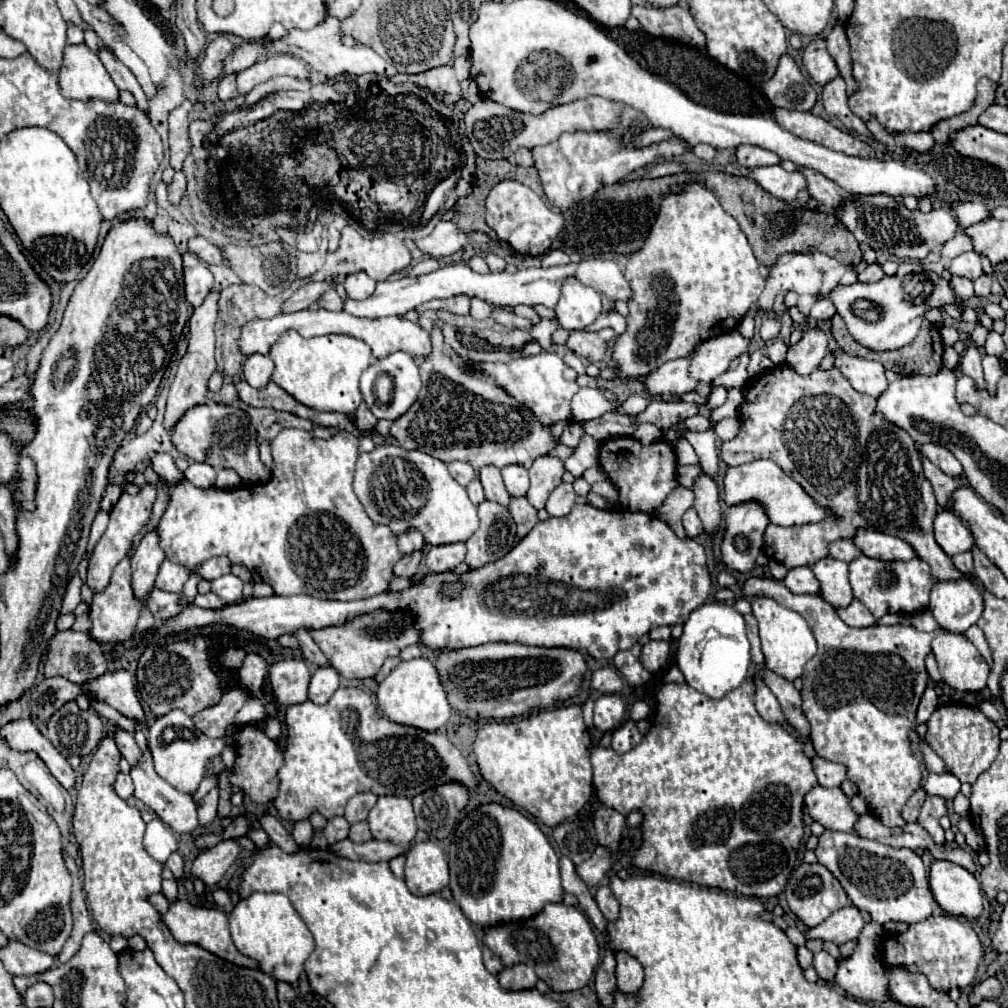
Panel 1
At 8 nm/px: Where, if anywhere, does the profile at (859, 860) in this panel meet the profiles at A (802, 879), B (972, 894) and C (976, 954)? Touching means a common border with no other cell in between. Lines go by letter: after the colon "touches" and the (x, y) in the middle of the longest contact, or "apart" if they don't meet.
A: touches (837, 880)
B: touches (930, 890)
C: touches (923, 920)

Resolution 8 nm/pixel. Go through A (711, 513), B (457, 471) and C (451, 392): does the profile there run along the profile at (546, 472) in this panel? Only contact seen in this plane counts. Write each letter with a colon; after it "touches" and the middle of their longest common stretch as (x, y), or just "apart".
A: apart
B: apart
C: touches (536, 458)

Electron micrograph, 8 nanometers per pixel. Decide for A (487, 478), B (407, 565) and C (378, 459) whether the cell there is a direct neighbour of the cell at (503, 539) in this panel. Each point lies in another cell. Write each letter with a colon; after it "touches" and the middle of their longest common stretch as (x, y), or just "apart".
A: touches (497, 503)
B: apart
C: touches (478, 524)

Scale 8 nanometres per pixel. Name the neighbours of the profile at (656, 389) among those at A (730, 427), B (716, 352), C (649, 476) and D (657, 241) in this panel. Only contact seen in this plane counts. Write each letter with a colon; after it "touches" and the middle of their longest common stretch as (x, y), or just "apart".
A: apart
B: touches (688, 372)
C: apart
D: touches (663, 364)

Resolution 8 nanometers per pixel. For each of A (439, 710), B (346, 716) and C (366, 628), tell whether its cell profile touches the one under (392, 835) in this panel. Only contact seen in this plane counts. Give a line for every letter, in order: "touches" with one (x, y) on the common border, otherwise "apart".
A: apart
B: touches (396, 795)
C: apart

